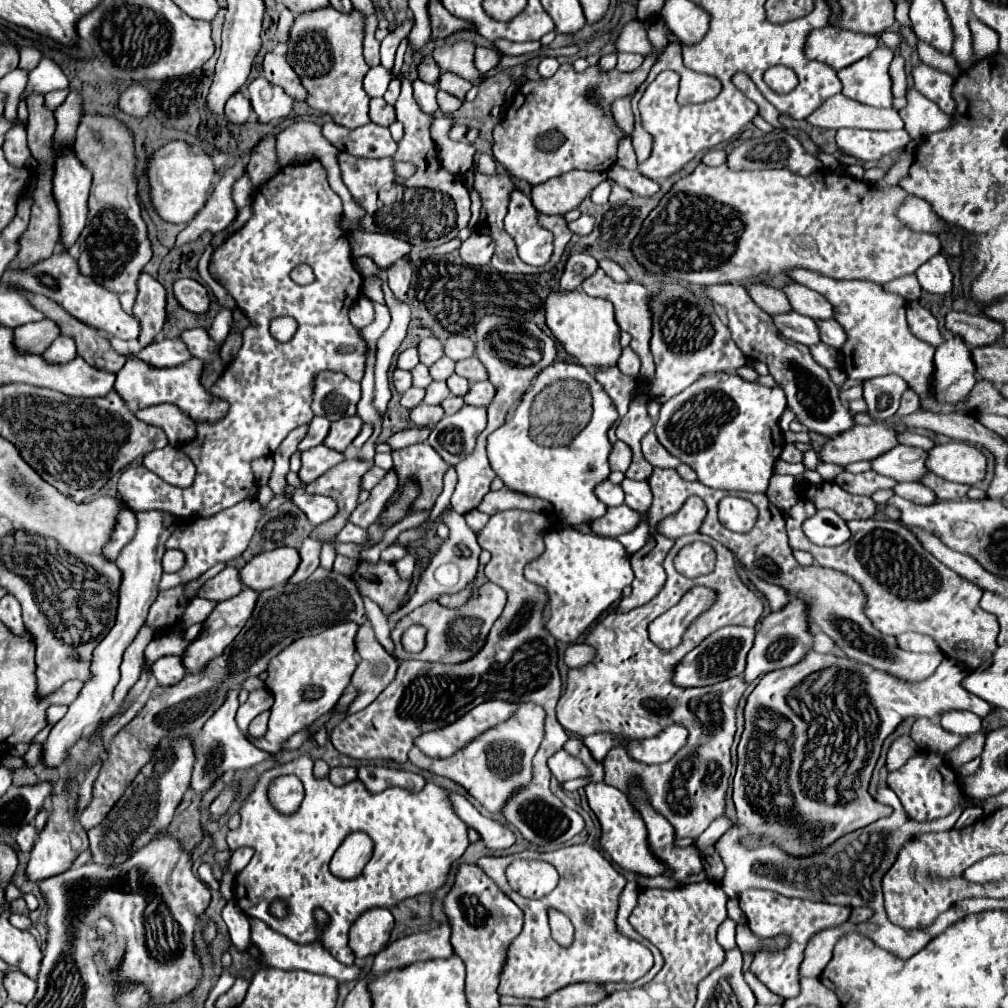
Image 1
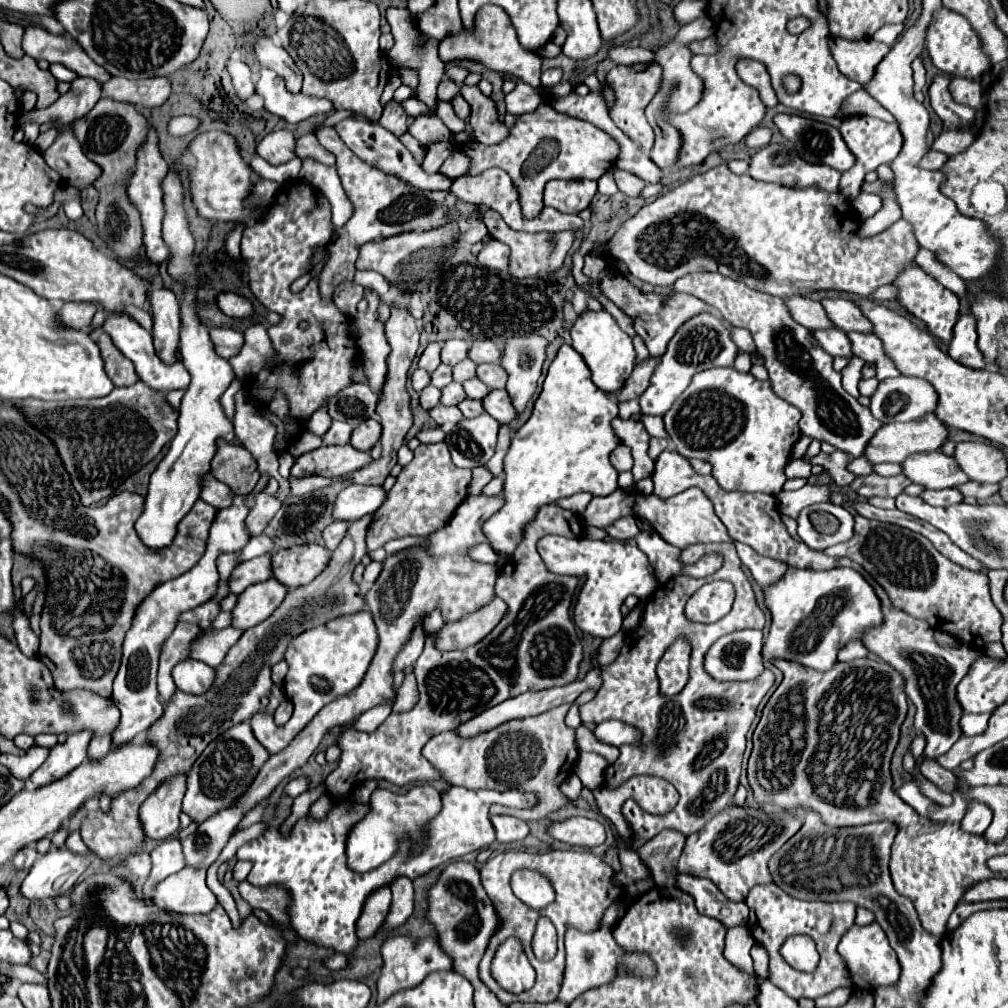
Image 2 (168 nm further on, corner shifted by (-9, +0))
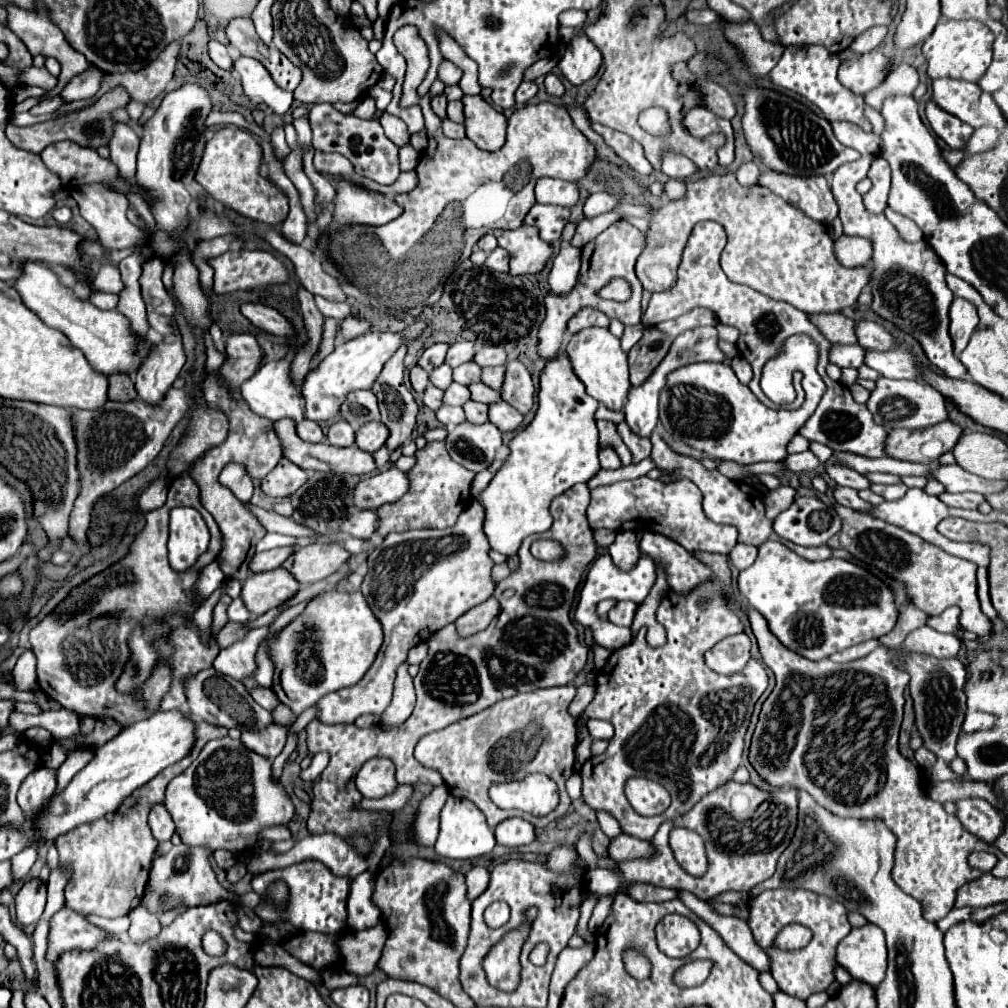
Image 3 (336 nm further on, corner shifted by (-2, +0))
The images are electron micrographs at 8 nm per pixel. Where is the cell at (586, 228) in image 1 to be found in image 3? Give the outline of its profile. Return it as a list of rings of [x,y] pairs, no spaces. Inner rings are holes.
[[[535,203],[527,213],[524,224],[533,225],[539,229],[539,237],[547,243],[559,241],[561,231],[569,221],[569,209],[559,205],[541,205]]]

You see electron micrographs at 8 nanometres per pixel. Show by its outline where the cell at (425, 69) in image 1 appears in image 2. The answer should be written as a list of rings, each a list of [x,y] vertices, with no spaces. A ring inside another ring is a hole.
[[[444,77],[442,81],[440,81],[440,85],[438,85],[438,99],[442,99],[442,101],[452,101],[452,97],[458,93],[458,85],[456,83],[452,83],[448,77]]]

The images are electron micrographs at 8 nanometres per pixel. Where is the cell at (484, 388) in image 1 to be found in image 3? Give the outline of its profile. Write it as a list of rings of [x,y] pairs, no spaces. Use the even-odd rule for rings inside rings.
[[[501,401],[501,403],[489,407],[489,421],[499,431],[515,431],[521,425],[523,415],[517,413],[517,409],[513,409],[509,403]]]

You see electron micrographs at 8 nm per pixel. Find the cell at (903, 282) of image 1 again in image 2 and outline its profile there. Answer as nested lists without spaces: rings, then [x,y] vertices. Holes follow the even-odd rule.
[[[886,285],[886,287],[876,289],[876,293],[872,293],[872,299],[878,303],[888,303],[888,301],[896,299],[896,293],[898,293],[896,285]]]

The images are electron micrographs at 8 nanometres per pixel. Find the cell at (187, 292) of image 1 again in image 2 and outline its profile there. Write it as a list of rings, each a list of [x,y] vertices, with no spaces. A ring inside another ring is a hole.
[[[218,293],[216,295],[218,309],[228,317],[248,317],[252,315],[252,305],[244,297],[236,293]]]

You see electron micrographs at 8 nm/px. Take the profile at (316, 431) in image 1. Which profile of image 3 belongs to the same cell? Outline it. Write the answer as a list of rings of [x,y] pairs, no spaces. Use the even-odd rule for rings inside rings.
[[[347,421],[333,423],[329,433],[327,433],[327,443],[335,445],[335,447],[351,447],[355,443],[353,425],[349,425]]]

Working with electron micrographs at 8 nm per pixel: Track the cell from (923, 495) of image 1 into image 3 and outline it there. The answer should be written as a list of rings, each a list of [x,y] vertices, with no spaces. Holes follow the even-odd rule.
[[[945,487],[945,493],[941,495],[941,501],[945,501],[949,507],[963,507],[963,509],[977,509],[985,495],[979,495],[975,491],[963,491],[963,493],[949,493]]]

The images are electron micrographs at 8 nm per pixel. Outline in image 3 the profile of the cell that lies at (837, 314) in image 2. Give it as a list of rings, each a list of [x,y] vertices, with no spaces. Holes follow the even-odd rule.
[[[857,321],[859,345],[867,351],[891,351],[895,349],[895,339],[881,325],[873,321]]]

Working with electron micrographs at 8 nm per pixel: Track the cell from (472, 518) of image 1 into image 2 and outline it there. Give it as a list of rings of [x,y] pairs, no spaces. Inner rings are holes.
[[[566,343],[552,361],[544,379],[542,393],[538,395],[530,419],[512,435],[510,449],[504,457],[504,507],[484,521],[482,531],[498,555],[508,557],[522,537],[522,527],[536,515],[536,509],[546,503],[554,503],[562,497],[570,497],[580,491],[588,491],[594,497],[606,497],[618,489],[618,471],[610,463],[610,453],[620,445],[618,435],[612,429],[612,419],[618,415],[618,403],[604,391],[600,391],[584,365],[584,359]]]

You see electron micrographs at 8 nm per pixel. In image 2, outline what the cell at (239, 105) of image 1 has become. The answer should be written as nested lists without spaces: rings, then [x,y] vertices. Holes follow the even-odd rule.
[[[230,61],[228,63],[228,71],[232,75],[232,83],[234,83],[236,95],[242,101],[246,101],[248,97],[252,97],[254,95],[254,81],[252,81],[250,69],[242,61]]]

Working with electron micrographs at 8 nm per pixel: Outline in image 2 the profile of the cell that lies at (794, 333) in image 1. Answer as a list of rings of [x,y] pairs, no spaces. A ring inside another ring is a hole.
[[[830,327],[828,329],[814,329],[812,335],[828,355],[832,355],[832,357],[836,357],[836,355],[852,357],[850,341],[848,341],[848,337],[842,329],[836,329],[836,327],[832,327],[832,329]]]

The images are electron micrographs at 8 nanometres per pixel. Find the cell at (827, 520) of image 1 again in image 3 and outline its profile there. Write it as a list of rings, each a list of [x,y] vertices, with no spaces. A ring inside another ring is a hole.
[[[797,497],[789,509],[781,511],[773,519],[773,531],[779,537],[789,539],[789,541],[793,541],[797,545],[803,545],[803,547],[825,545],[827,539],[839,531],[841,519],[837,517],[837,513],[833,513],[833,509],[827,507],[827,511],[831,515],[829,529],[815,531],[809,525],[809,515],[813,511],[817,511],[817,509],[823,509],[823,505],[819,505],[819,499],[817,497]]]

